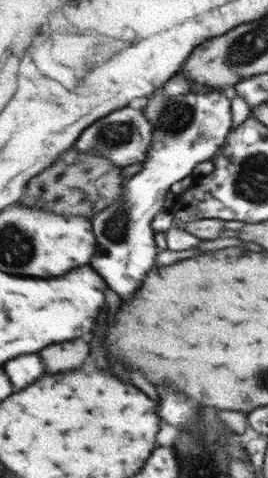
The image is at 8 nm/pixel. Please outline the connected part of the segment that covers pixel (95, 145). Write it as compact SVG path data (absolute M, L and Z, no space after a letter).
M129 105L122 110L114 111L106 118L98 119L81 134L74 147L86 154L99 154L110 159L111 163L115 163L117 167L124 168L145 163L152 146L154 131L154 123L147 119L146 111L132 108Z

